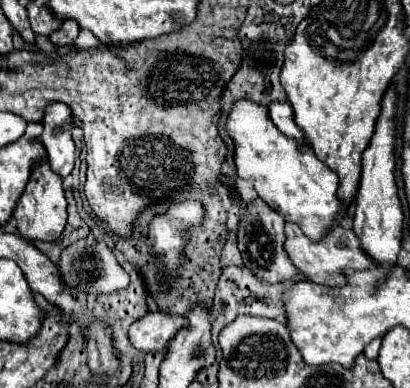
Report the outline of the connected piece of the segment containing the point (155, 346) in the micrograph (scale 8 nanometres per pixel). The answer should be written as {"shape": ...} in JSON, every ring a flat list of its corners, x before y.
{"shape":[[161,312,145,314,129,328,129,342,141,352,159,352,167,350,169,340,183,326,183,316,169,318]]}

